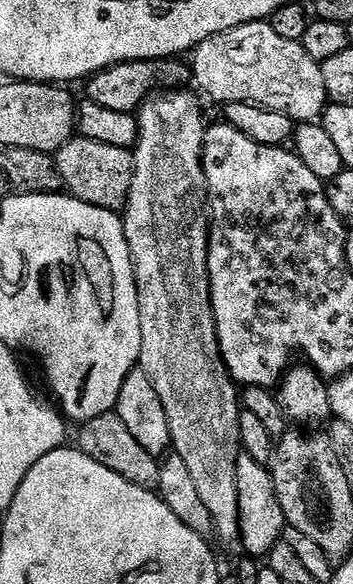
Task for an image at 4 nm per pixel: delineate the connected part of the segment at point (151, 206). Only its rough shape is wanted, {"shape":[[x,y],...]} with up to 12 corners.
{"shape":[[142,102],[122,217],[138,363],[239,540],[240,389],[212,311],[207,122]]}

